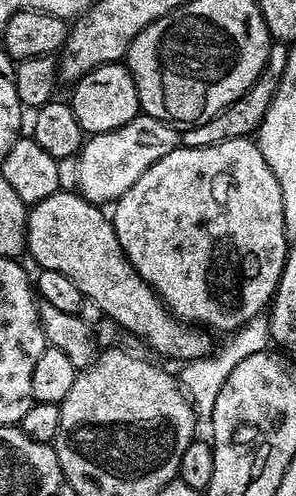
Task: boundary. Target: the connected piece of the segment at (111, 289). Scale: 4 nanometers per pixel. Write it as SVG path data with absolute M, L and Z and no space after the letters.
M67 188L57 190L54 196L46 196L46 200L31 203L24 228L27 257L32 257L40 270L53 270L62 272L62 276L70 276L70 280L74 280L81 294L98 304L105 319L113 318L122 329L137 334L142 341L149 342L158 353L165 354L168 358L180 358L181 363L193 362L195 358L204 358L212 353L213 335L207 329L177 318L160 297L138 277L126 252L122 252L122 244L118 244L111 217L100 210L103 209L97 203L86 201L79 192L71 194Z

